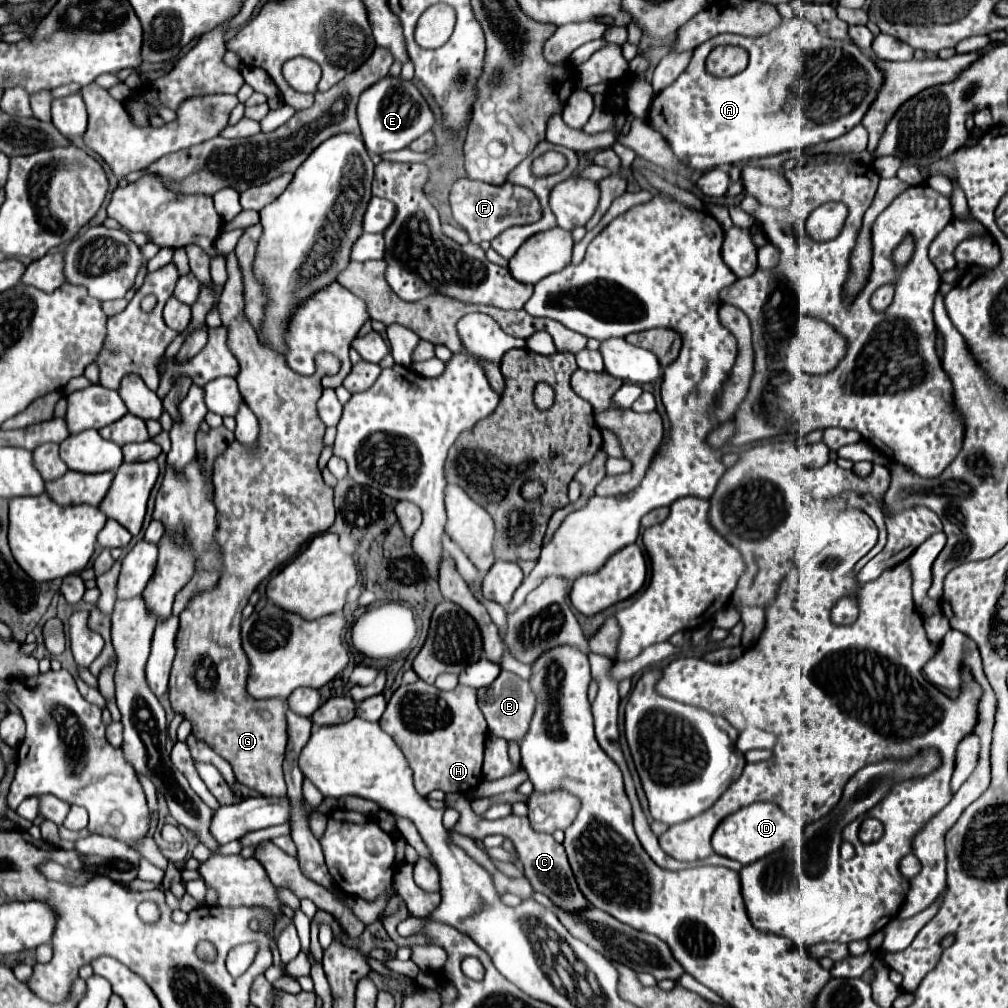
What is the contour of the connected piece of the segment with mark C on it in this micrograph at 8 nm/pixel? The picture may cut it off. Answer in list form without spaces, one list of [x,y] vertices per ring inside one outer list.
[[[458,796],[456,810],[460,812],[460,820],[452,828],[452,832],[458,832],[458,834],[468,836],[472,840],[484,840],[490,834],[502,834],[502,836],[510,838],[514,848],[516,848],[516,852],[518,852],[518,856],[520,856],[520,862],[524,866],[524,874],[532,884],[532,890],[546,894],[552,900],[554,908],[560,908],[560,910],[566,910],[566,912],[584,912],[586,908],[590,908],[590,902],[586,900],[586,896],[582,896],[582,892],[580,892],[580,888],[576,884],[576,878],[574,878],[572,868],[568,864],[564,846],[558,844],[550,834],[534,832],[530,828],[528,818],[520,818],[520,816],[514,816],[514,814],[510,814],[510,816],[506,816],[502,820],[492,820],[492,822],[484,820],[478,814],[472,812],[470,802],[464,796]]]

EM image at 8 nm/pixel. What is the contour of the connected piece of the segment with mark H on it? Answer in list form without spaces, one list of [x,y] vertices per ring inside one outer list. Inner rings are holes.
[[[424,680],[402,684],[392,694],[380,726],[408,758],[408,764],[414,770],[414,786],[422,796],[428,796],[432,790],[466,794],[482,782],[488,728],[476,704],[474,688],[458,684],[454,690],[442,692]]]

